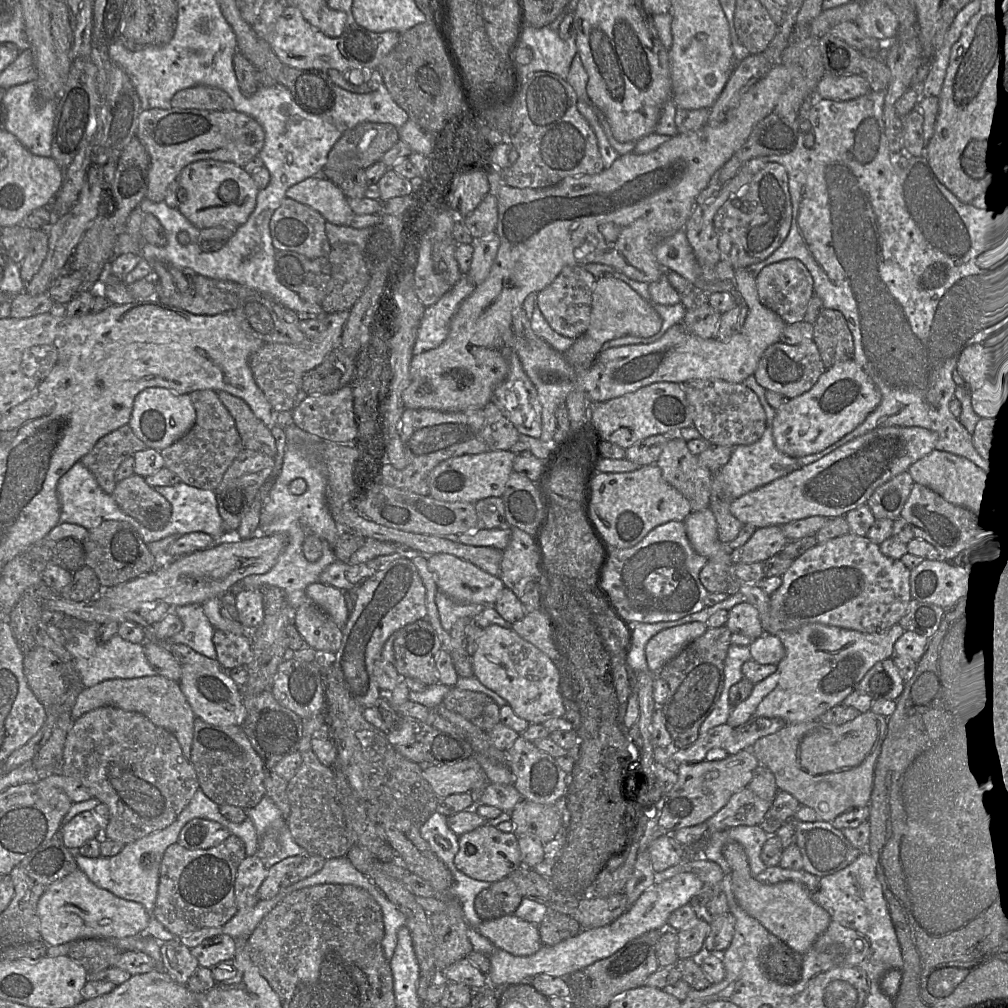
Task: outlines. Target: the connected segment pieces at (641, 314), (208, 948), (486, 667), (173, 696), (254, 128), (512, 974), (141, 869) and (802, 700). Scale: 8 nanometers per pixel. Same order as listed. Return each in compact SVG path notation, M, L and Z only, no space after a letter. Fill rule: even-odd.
M603 277L597 279L594 286L588 329L562 354L577 371L584 371L592 365L608 341L623 336L650 337L659 331L661 325L657 311L628 284L615 277Z
M226 933L205 939L199 945L190 949L199 965L211 968L215 964L233 959L236 951L236 941Z
M497 624L483 628L471 660L474 676L504 698L519 717L529 723L543 723L551 718L565 717L558 666L512 628Z
M159 675L106 680L91 688L82 689L70 713L72 718L77 720L82 715L101 707L117 707L146 716L155 725L175 735L184 757L190 761L196 715L184 696L179 682Z
M145 109L138 118L136 137L150 156L146 199L164 201L168 186L192 162L217 160L244 167L257 157L265 142L263 127L251 116L238 112L199 109Z
M681 872L670 878L658 879L638 900L612 923L591 929L582 929L579 934L554 946L544 946L530 956L515 956L502 949L495 949L489 956L490 971L487 974L490 985L503 989L522 983L528 977L547 974L566 978L594 962L607 958L634 938L655 929L666 929L670 914L690 902L691 898L704 886L704 882L694 873Z
M200 788L172 824L162 830L146 835L135 842L126 844L115 856L88 858L80 855L78 850L71 850L75 856L78 869L83 871L97 887L106 889L120 898L139 902L145 907L149 915L149 925L146 928L146 934L159 942L178 939L178 937L168 931L154 915L161 862L166 849L170 845L178 843L182 828L194 818L207 819L220 823L225 826L231 834L238 836L243 841L247 856L259 854L259 838L253 821L249 817L241 823L233 823L227 820L225 816L220 813L219 805L208 798Z
M820 623L808 624L796 630L777 631L776 636L785 648L784 658L778 663L777 670L773 674L754 685L751 695L746 700L733 707L727 723L731 727L738 727L761 717L780 718L786 724L819 720L826 711L842 704L877 662L893 657L894 644L904 631L900 624L880 632L863 633Z

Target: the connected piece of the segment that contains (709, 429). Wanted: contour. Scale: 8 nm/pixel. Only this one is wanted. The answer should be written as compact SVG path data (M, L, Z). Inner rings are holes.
M697 379L680 384L693 408L693 425L711 444L736 447L761 438L766 427L765 412L757 395L743 383Z

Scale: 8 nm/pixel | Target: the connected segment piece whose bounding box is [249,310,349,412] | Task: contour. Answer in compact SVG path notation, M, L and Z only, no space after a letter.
M349 310L325 313L319 317L324 323L324 330L316 338L306 339L298 345L264 343L250 356L249 366L254 380L274 411L292 411L295 408L295 399L305 374L320 365L329 352L341 347L341 337L348 317Z

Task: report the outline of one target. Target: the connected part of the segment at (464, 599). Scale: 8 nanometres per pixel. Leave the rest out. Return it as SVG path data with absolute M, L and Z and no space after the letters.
M446 553L425 556L427 556L428 569L434 577L438 590L458 603L493 606L500 592L505 588L499 577L485 572L467 560Z

